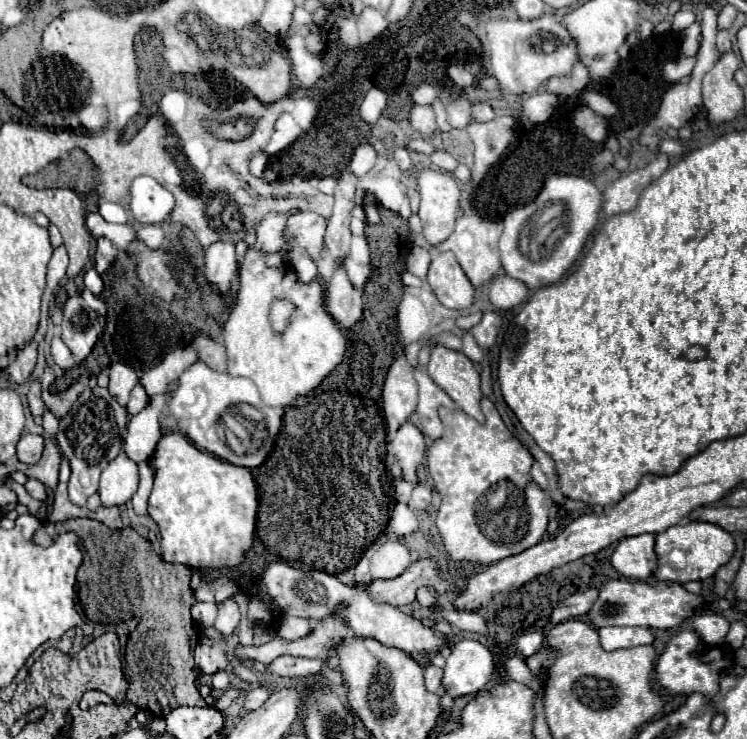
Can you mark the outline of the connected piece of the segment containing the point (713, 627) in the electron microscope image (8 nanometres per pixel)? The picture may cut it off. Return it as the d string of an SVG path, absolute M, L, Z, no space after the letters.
M699 614L693 618L693 630L699 634L703 644L721 646L725 644L729 622L721 614Z

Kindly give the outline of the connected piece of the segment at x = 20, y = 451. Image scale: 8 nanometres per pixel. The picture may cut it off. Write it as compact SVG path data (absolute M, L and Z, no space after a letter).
M23 434L17 444L17 458L25 464L39 462L41 454L45 450L45 438L37 434Z

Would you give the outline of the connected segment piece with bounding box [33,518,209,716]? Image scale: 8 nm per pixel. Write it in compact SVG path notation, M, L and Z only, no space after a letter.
M73 518L65 522L45 522L43 528L35 534L37 544L49 544L55 534L61 532L75 532L79 536L79 544L83 548L83 564L79 566L76 574L79 584L79 596L77 600L86 618L99 624L111 624L111 622L125 622L133 616L139 616L141 622L137 628L129 634L125 646L123 673L129 680L129 692L127 700L135 702L139 708L149 710L153 716L163 716L163 708L169 706L171 710L175 706L197 706L207 708L209 704L203 700L199 690L195 688L195 662L191 652L191 634L193 634L193 620L191 620L191 606L195 604L195 598L191 596L191 568L183 564L169 564L161 556L155 554L149 540L139 536L133 528L123 530L109 530L105 524L89 518Z

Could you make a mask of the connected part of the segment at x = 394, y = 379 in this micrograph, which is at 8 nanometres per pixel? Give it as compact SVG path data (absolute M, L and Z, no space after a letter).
M401 356L391 364L383 386L383 412L387 428L391 432L399 430L399 426L403 426L403 422L411 418L415 408L417 382L413 378L413 366L407 362L405 356Z

